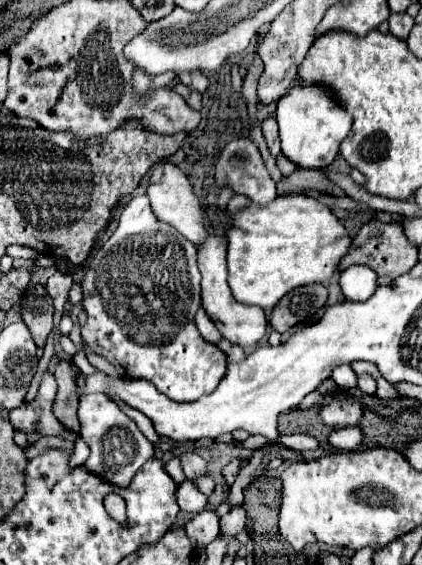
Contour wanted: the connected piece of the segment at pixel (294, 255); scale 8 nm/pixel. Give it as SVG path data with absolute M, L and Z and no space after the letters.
M305 195L277 197L273 203L265 207L251 203L247 209L233 215L233 229L227 233L227 237L229 287L233 291L233 297L239 303L257 305L261 309L273 309L285 293L297 287L311 283L327 283L335 273L339 273L339 263L353 245L353 239L349 237L347 229L339 223L337 215L327 205Z

